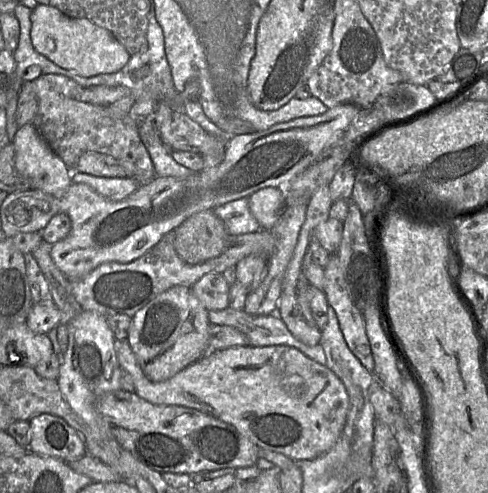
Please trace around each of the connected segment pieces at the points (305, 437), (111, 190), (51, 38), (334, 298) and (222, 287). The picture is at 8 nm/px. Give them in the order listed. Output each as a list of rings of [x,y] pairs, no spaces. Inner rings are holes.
[[[116,340],[115,349],[123,371],[133,379],[136,393],[143,399],[161,405],[178,405],[212,415],[232,425],[260,449],[283,454],[294,460],[313,460],[327,453],[338,441],[350,411],[345,385],[326,365],[320,364],[298,349],[285,346],[235,346],[209,350],[172,378],[153,382],[143,372],[126,340]]]
[[[74,171],[73,182],[86,184],[98,194],[112,201],[121,201],[134,193],[139,183],[134,178],[105,177]]]
[[[37,4],[32,10],[31,40],[34,48],[59,67],[89,77],[113,73],[129,60],[126,48],[109,30],[86,18],[71,18],[58,8]]]
[[[338,251],[330,254],[324,269],[323,292],[328,304],[334,309],[344,339],[361,363],[375,373],[375,362],[360,310],[353,303],[344,281]]]
[[[209,272],[191,290],[208,311],[219,311],[229,306],[230,287],[221,273]]]

